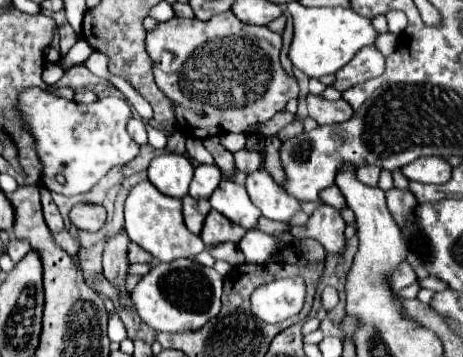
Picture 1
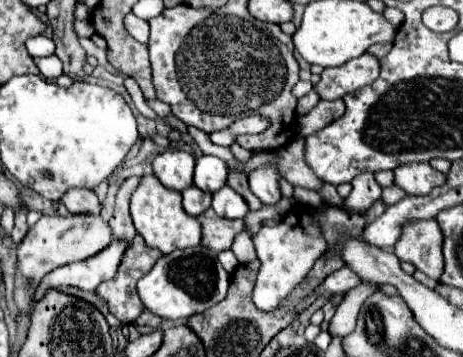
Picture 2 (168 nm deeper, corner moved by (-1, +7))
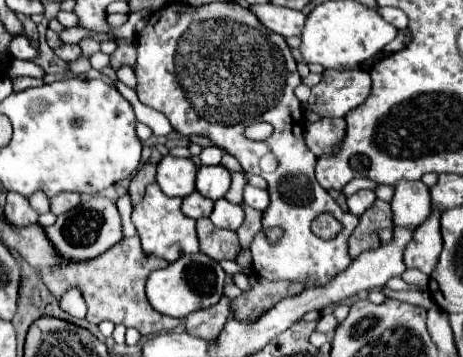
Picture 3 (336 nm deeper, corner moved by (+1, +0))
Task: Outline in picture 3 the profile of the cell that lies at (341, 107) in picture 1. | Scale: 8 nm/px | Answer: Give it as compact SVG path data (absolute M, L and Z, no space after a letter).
M325 117L305 127L303 139L305 145L319 157L323 153L333 153L335 145L345 135L345 119L339 117Z

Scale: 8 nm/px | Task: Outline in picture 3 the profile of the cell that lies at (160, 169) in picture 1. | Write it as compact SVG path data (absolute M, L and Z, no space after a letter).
M165 155L157 165L157 183L167 197L187 197L195 191L197 167L191 159Z

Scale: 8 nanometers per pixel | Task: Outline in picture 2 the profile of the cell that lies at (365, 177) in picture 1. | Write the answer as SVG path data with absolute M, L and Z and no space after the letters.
M363 172L353 178L353 190L345 198L345 206L357 208L357 210L369 210L371 204L381 196L381 186L375 182L375 176L371 172Z

